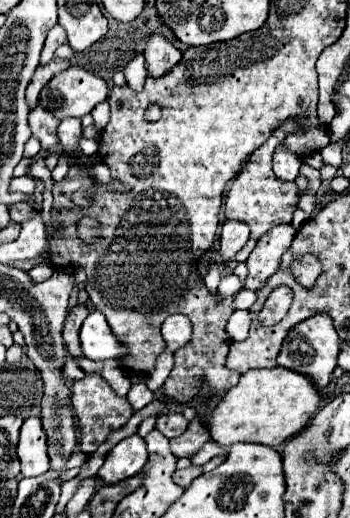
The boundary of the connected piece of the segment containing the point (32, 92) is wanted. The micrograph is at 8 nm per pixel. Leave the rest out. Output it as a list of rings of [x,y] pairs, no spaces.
[[[53,58],[47,66],[39,66],[37,72],[33,74],[33,80],[29,82],[29,88],[27,88],[27,106],[29,110],[33,110],[37,106],[37,98],[39,98],[39,92],[41,88],[61,70],[69,68],[69,60],[57,60]]]

